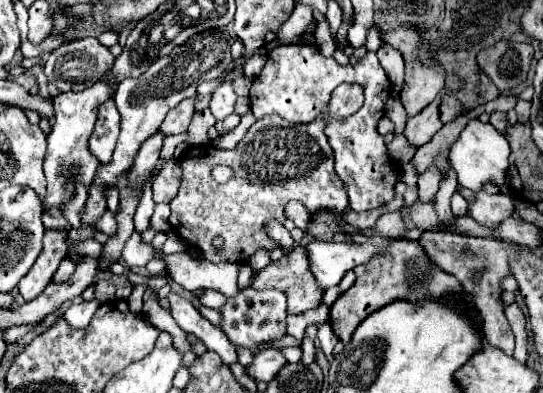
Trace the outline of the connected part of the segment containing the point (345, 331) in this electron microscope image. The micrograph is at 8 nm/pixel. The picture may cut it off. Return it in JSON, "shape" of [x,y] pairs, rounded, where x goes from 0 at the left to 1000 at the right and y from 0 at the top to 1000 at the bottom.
{"shape":[[[737,611],[737,621],[722,621],[722,631],[715,641],[707,641],[707,651],[692,651],[692,662],[681,662],[674,677],[657,677],[650,690],[656,700],[652,728],[645,738],[637,738],[634,748],[626,748],[626,758],[608,784],[608,830],[634,875],[645,875],[648,845],[659,835],[659,824],[678,799],[685,799],[729,763],[755,763],[755,768],[810,763],[821,774],[843,768],[851,794],[858,794],[866,804],[866,814],[873,814],[873,830],[880,840],[891,835],[891,809],[884,804],[877,779],[869,768],[858,768],[858,758],[851,758],[855,738],[851,738],[847,718],[840,712],[840,702],[832,702],[832,697],[818,692],[810,677],[796,672],[792,656],[785,651],[781,631],[762,611]]]}

